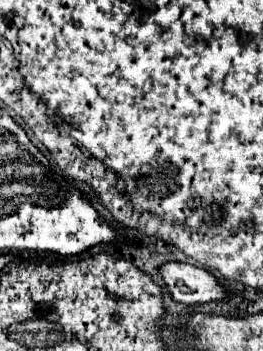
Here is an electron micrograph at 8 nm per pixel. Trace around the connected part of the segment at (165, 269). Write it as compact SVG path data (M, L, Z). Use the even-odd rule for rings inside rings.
M165 263L159 273L171 291L173 301L185 305L203 305L229 297L227 289L221 287L219 281L203 267L189 263Z

